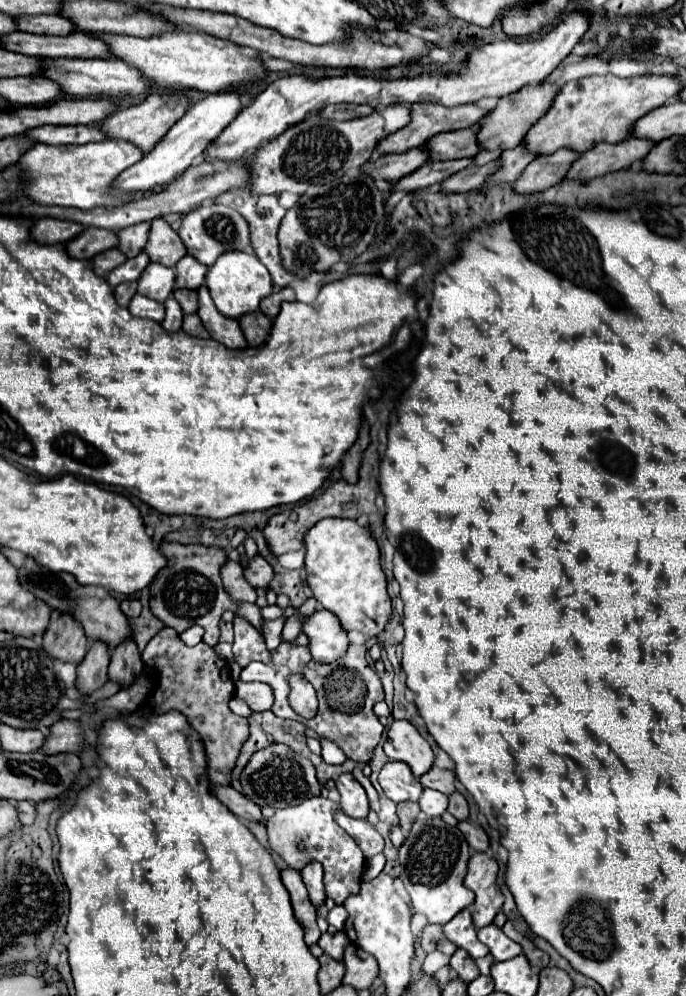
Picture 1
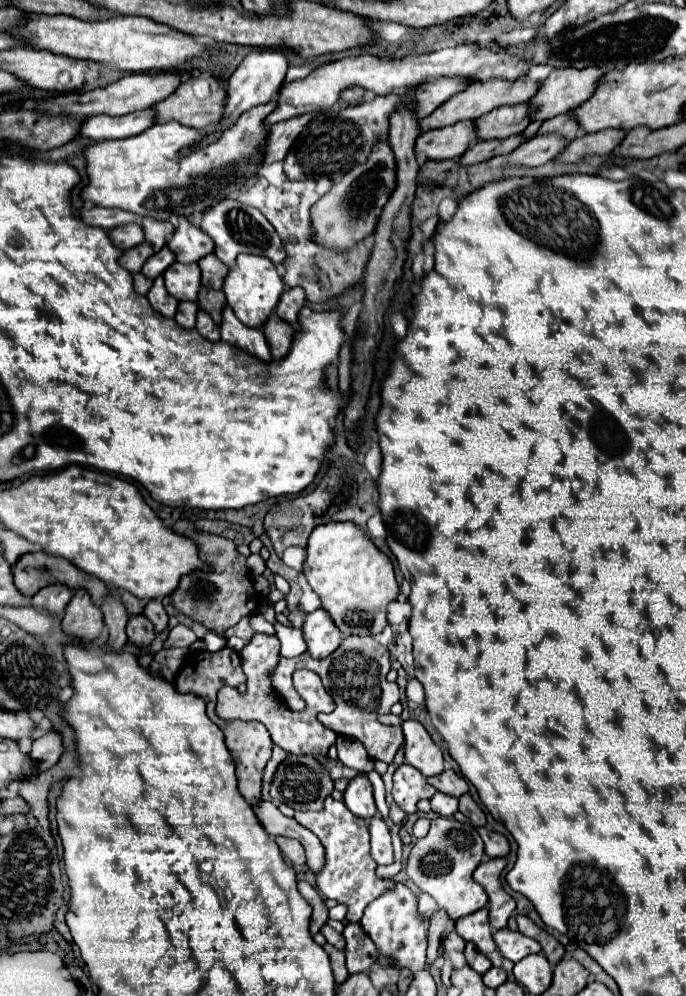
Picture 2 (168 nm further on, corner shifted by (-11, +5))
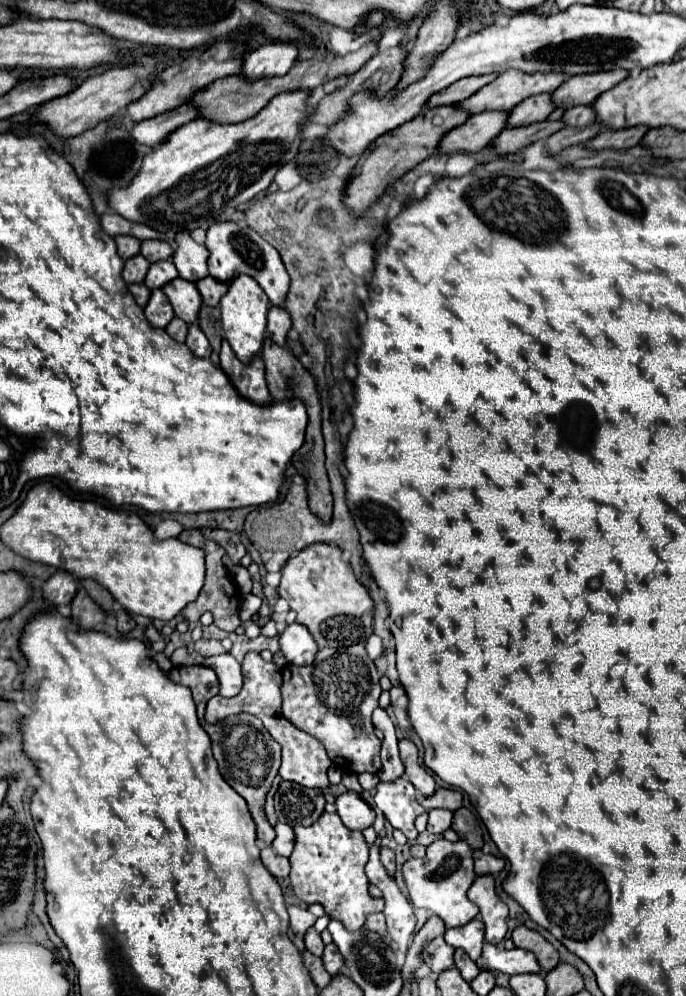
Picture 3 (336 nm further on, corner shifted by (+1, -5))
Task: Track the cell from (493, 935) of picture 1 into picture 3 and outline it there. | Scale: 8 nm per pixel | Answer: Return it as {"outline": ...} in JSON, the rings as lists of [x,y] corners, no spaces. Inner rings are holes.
{"outline":[[[485,944],[483,946],[483,954],[477,960],[477,966],[481,970],[497,970],[509,976],[517,976],[517,974],[541,974],[543,968],[539,966],[535,954],[531,954],[529,950],[523,948],[513,948],[507,950],[503,946],[493,946],[493,944]]]}

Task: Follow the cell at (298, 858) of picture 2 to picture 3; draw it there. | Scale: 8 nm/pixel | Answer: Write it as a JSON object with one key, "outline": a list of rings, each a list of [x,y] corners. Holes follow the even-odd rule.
{"outline":[[[325,812],[307,828],[295,826],[295,850],[289,860],[279,856],[273,848],[263,848],[261,860],[275,878],[289,876],[293,892],[299,900],[305,904],[321,904],[327,916],[341,920],[345,926],[349,926],[349,930],[363,926],[369,914],[383,910],[383,898],[373,900],[367,892],[369,882],[363,868],[369,860],[369,846],[365,844],[363,834],[345,828],[337,814]]]}

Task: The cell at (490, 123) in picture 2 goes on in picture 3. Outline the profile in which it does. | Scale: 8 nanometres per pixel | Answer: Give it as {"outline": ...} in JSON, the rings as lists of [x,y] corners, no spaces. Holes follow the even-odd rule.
{"outline":[[[551,94],[529,96],[509,112],[507,126],[523,126],[525,122],[541,122],[541,118],[547,118],[553,110],[555,110],[555,104],[551,100]]]}

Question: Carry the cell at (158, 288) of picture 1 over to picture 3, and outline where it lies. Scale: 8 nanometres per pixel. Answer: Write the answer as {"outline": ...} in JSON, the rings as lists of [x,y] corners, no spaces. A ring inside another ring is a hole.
{"outline":[[[175,278],[173,282],[169,282],[163,288],[163,292],[171,300],[175,316],[185,320],[187,324],[197,322],[203,300],[201,300],[201,294],[193,282],[185,282],[183,278]]]}

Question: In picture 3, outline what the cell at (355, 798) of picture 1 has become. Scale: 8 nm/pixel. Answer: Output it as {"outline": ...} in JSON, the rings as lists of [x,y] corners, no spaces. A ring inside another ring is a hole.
{"outline":[[[345,792],[335,800],[337,814],[349,830],[365,830],[373,826],[375,812],[357,792]]]}

